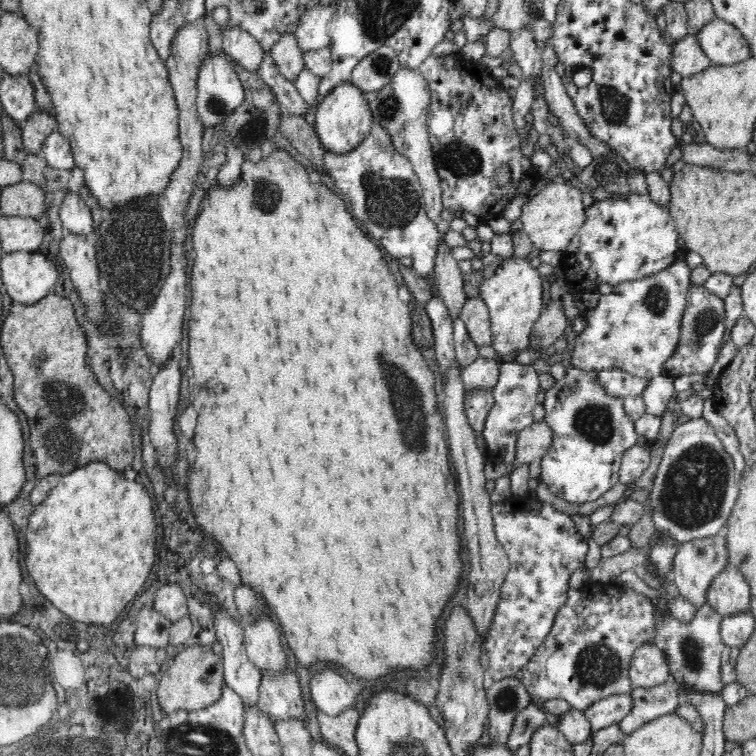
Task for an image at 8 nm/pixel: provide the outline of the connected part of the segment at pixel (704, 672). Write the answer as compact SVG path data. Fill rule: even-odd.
M707 602L689 621L680 621L669 612L665 615L654 613L656 627L655 645L665 654L671 680L679 682L687 692L721 694L724 683L720 677L722 654L728 647L721 636L722 615Z

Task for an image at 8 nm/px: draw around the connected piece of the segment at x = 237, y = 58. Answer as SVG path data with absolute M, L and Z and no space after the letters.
M227 28L222 31L223 50L227 57L246 71L258 71L264 51L253 36L241 28Z

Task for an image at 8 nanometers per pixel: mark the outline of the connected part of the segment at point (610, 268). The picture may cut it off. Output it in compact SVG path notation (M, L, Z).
M614 194L610 200L599 200L585 208L582 228L561 254L565 282L569 291L597 291L600 284L617 285L640 280L661 271L681 253L678 233L668 205L658 205L648 194Z

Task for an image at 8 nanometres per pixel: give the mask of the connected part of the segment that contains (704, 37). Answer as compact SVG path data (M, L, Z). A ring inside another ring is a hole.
M721 18L710 20L696 32L696 37L714 65L730 66L752 57L748 39L735 26Z

